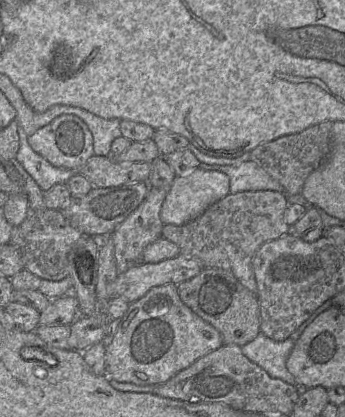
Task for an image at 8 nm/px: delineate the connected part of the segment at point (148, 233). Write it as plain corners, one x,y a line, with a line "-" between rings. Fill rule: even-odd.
151,187
142,204
110,234
118,274
140,264
145,248
162,237
160,214
168,190

